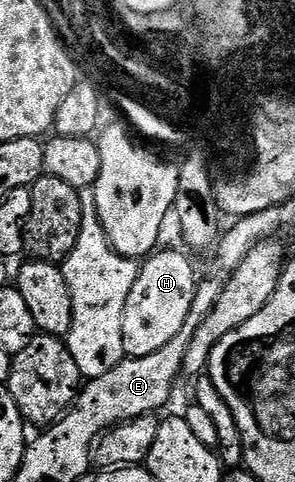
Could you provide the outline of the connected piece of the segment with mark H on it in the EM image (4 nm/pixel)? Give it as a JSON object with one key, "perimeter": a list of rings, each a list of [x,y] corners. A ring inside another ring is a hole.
{"perimeter":[[[156,250],[140,266],[137,281],[133,281],[133,290],[129,292],[129,301],[125,301],[125,321],[121,321],[121,333],[125,341],[123,354],[132,359],[149,357],[149,353],[157,353],[157,349],[169,345],[169,341],[181,333],[181,325],[185,325],[185,317],[189,317],[189,309],[195,300],[197,278],[194,265],[179,251],[163,250]]]}

